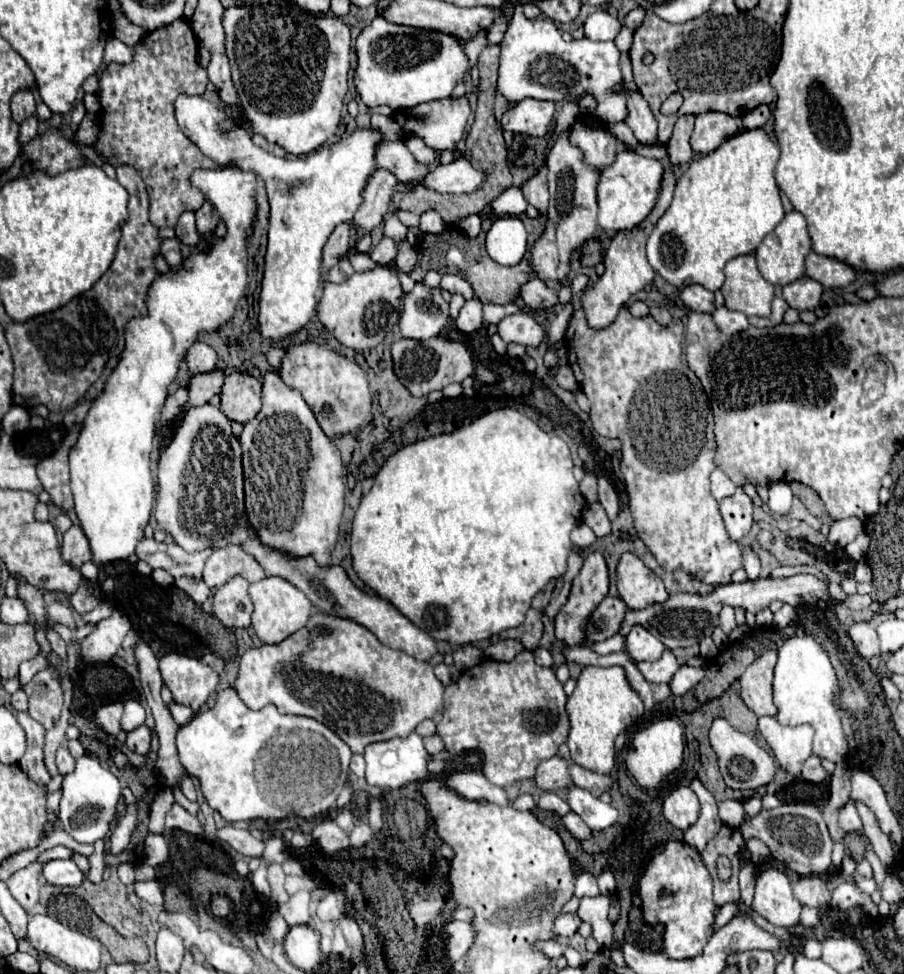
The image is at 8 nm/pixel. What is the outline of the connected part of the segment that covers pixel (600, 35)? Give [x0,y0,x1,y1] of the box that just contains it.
[585,10,621,40]

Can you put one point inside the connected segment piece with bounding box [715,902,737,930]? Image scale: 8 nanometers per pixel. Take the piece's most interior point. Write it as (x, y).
(726, 913)

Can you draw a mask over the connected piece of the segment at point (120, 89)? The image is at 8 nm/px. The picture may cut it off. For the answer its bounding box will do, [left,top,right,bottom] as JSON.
[93,18,221,228]

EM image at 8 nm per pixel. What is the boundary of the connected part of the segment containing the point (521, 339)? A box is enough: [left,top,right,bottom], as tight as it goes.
[499,314,549,346]

